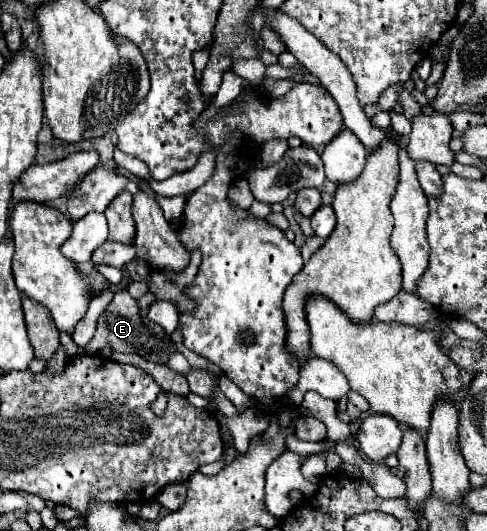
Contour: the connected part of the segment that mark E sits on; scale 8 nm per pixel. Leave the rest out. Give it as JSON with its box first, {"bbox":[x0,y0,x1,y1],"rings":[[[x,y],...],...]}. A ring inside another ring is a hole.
{"bbox":[86,289,176,363],"rings":[[[120,289],[114,293],[112,303],[108,305],[108,309],[98,319],[96,333],[94,333],[92,341],[86,345],[86,351],[98,353],[106,347],[112,351],[120,351],[120,353],[140,355],[142,359],[152,361],[152,363],[168,363],[170,355],[176,353],[176,345],[174,345],[172,337],[158,323],[154,323],[154,321],[146,323],[146,319],[140,317],[140,305],[134,297],[128,295],[126,289]]]}

